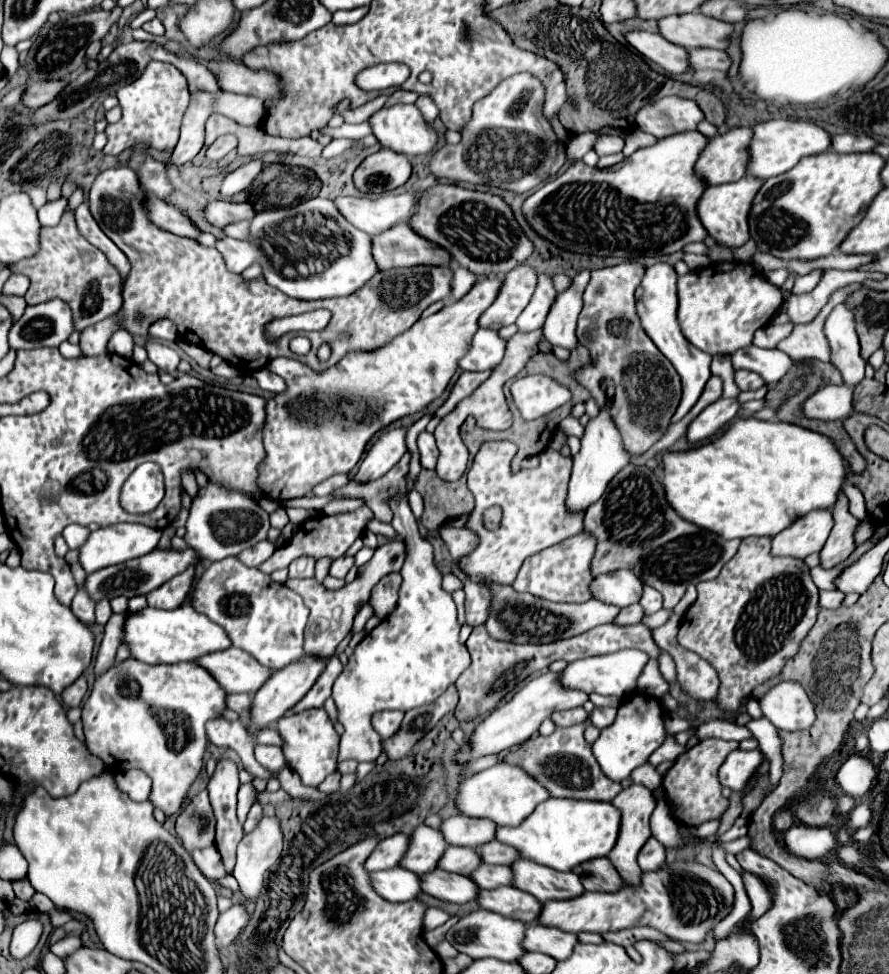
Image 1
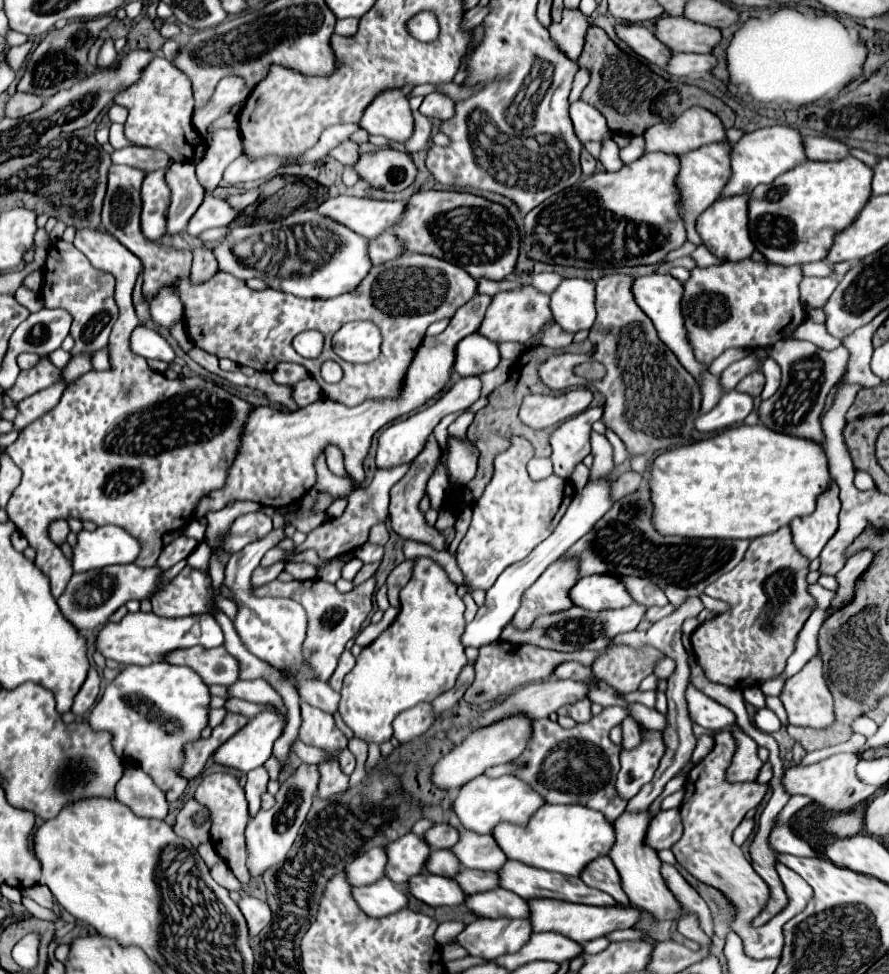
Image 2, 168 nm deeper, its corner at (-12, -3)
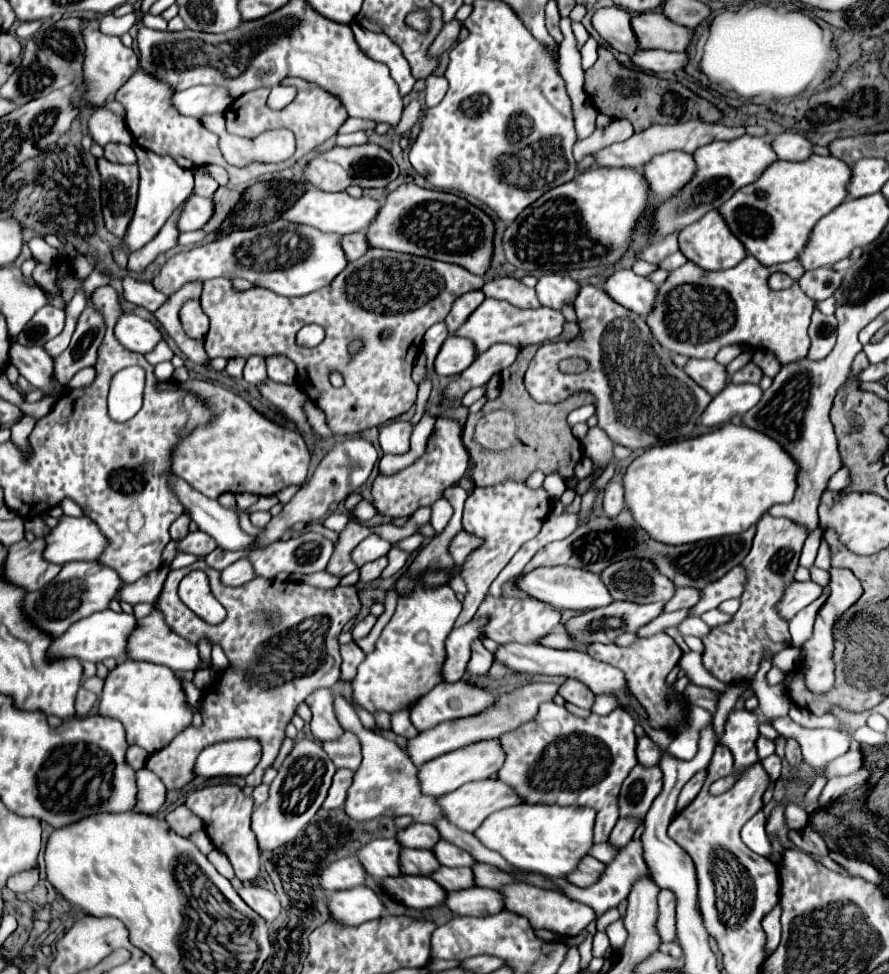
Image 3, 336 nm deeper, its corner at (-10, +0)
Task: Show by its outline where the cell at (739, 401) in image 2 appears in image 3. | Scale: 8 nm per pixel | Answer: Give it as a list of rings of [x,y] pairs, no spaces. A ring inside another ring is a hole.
[[[728,383],[706,407],[702,413],[702,423],[706,427],[718,427],[728,423],[734,415],[744,415],[752,409],[762,397],[762,389],[758,385],[734,385]]]

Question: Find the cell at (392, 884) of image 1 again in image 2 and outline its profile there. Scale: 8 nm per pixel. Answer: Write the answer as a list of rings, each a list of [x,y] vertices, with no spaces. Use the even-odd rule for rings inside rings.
[[[382,878],[370,886],[354,888],[352,898],[360,906],[360,910],[366,912],[366,916],[370,918],[390,916],[408,904],[406,892],[394,886],[394,882],[390,882],[388,878]]]

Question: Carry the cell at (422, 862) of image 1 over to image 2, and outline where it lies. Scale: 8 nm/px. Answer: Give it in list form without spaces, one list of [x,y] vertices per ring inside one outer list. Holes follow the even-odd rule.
[[[406,834],[386,846],[386,876],[394,884],[406,884],[412,876],[424,872],[426,856],[430,856],[430,846],[416,834]]]

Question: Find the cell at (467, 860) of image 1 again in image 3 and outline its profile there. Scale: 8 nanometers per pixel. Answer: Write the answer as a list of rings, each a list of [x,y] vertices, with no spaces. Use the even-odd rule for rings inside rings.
[[[402,849],[400,865],[406,875],[432,875],[440,869],[440,861],[428,849]]]

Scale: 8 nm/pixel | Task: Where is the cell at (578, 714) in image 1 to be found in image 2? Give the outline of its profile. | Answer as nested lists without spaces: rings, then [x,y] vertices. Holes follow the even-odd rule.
[[[584,698],[584,700],[578,700],[578,702],[574,702],[574,704],[562,706],[562,708],[558,710],[558,714],[568,714],[568,716],[572,716],[576,722],[586,722],[586,720],[592,718],[590,706],[592,706],[592,702],[590,702],[588,698]]]

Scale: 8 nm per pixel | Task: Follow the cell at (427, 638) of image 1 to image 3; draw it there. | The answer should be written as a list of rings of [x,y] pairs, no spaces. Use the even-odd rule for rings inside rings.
[[[436,585],[436,589],[416,589],[416,593],[408,593],[408,597],[398,597],[396,613],[376,641],[376,649],[366,655],[356,671],[356,677],[350,681],[352,705],[366,709],[368,713],[386,711],[392,715],[408,709],[434,685],[442,683],[442,665],[446,657],[444,641],[454,629],[460,609],[462,603],[448,585]]]

